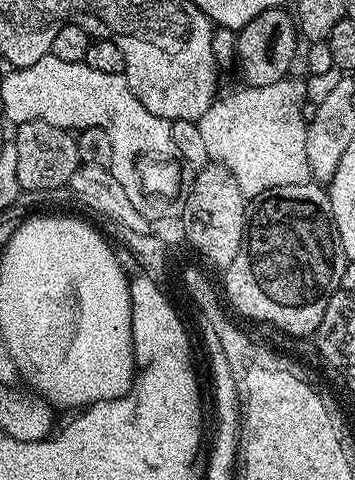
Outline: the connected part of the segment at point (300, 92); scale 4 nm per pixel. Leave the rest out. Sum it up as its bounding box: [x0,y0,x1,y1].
[197,75,310,199]

